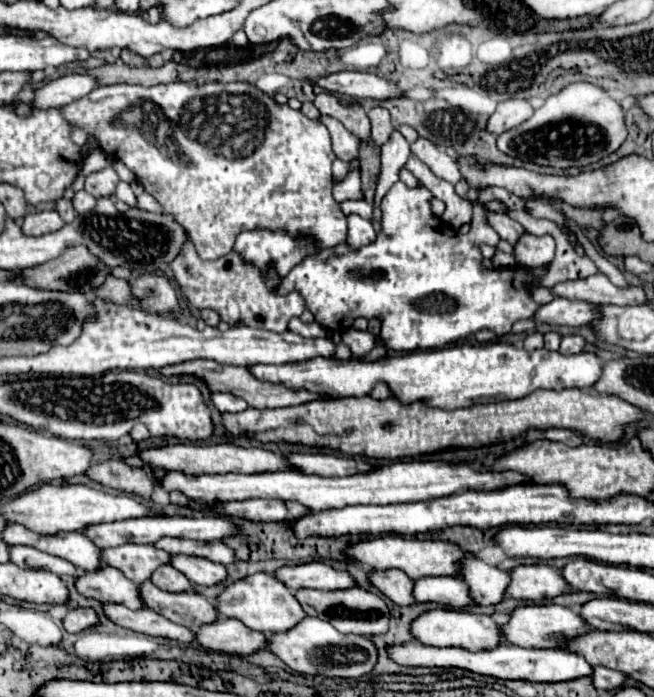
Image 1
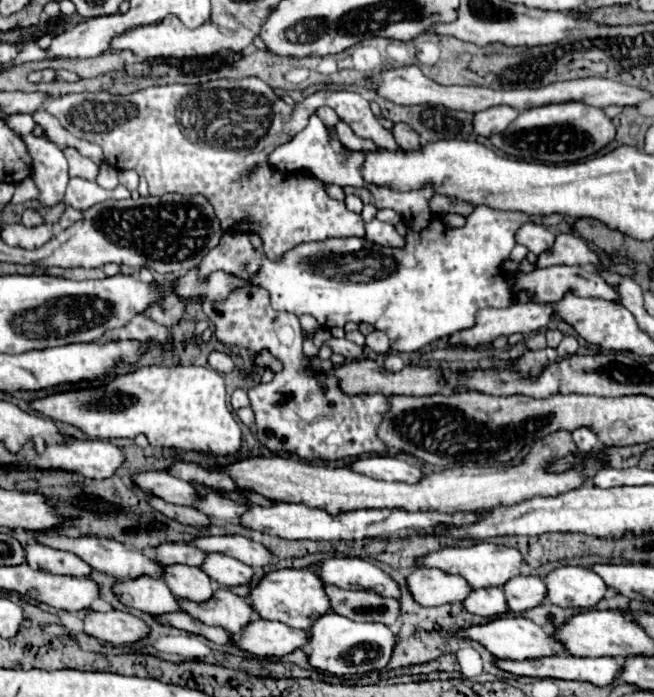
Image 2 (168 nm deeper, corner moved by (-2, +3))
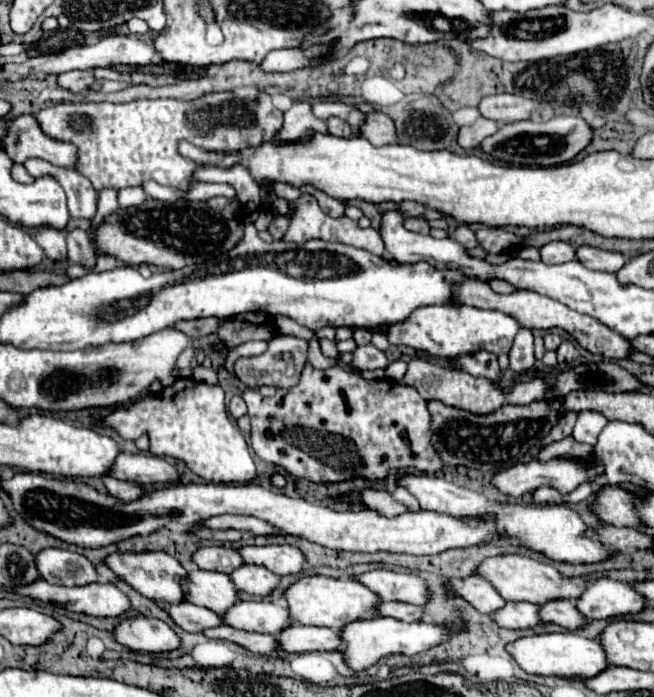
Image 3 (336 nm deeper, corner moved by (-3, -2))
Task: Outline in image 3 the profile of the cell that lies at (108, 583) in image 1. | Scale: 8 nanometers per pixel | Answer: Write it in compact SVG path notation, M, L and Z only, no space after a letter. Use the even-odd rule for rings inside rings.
M177 602L163 606L163 610L171 616L171 620L181 626L187 632L203 632L205 628L213 628L221 624L221 616L215 612L209 612L207 608L189 604L189 602Z

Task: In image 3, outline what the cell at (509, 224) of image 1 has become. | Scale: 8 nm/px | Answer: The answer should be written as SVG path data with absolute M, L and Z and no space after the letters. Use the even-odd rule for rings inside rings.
M549 242L539 248L541 260L545 264L563 264L569 260L575 260L575 248L565 242Z

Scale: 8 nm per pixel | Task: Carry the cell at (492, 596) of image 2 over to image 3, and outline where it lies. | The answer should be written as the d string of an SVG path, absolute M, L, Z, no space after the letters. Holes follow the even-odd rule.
M507 602L503 608L497 608L493 612L493 620L501 628L513 628L513 630L523 630L539 624L537 616L537 606L529 602Z

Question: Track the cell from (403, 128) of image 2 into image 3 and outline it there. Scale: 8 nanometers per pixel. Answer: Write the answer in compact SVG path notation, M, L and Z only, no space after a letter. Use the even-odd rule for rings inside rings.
M371 112L371 114L367 114L367 122L361 126L361 136L367 138L375 146L395 144L397 142L397 128L387 114Z

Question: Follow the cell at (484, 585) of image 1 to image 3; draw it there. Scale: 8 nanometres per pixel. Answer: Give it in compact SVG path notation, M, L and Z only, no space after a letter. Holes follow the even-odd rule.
M565 598L549 600L539 606L537 614L543 622L553 622L553 624L559 624L569 630L575 630L575 628L581 628L583 624L587 624L587 620L577 612L575 600L565 600Z

